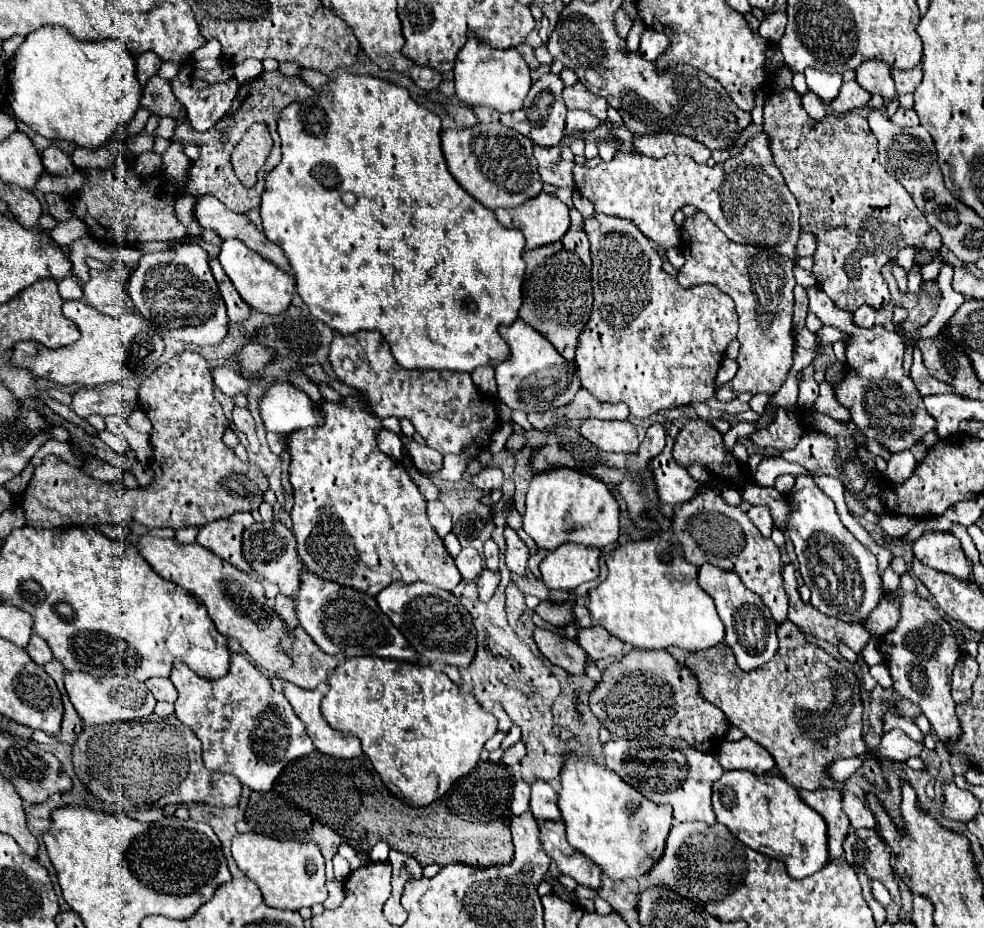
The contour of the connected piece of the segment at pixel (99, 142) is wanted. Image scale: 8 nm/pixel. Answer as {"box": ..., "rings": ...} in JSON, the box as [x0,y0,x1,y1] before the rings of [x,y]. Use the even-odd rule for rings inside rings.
{"box":[9,25,143,149],"rings":[[[45,25],[27,35],[25,43],[9,61],[9,105],[19,121],[47,139],[65,139],[77,147],[99,149],[113,141],[121,125],[129,123],[139,111],[143,87],[135,79],[135,57],[113,39],[95,43],[77,41],[63,27]]]}

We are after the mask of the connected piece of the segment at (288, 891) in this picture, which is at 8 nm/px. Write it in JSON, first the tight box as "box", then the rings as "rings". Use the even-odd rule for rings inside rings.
{"box":[231,833,327,909],"rings":[[[237,833],[231,845],[233,859],[237,867],[253,879],[253,883],[263,891],[263,899],[271,907],[293,909],[313,907],[327,899],[325,889],[325,867],[323,855],[315,843],[295,843],[295,841],[277,841],[259,833]]]}

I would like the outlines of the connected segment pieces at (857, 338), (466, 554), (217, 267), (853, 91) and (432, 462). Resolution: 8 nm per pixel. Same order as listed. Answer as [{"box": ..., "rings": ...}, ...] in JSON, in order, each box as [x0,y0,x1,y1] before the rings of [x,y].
[{"box":[807,285,935,453],"rings":[[[817,285],[807,289],[807,295],[809,311],[815,313],[823,325],[849,335],[845,341],[847,379],[835,393],[837,401],[851,411],[851,421],[863,431],[863,435],[885,445],[891,453],[897,453],[911,449],[925,433],[935,431],[935,419],[923,407],[923,399],[913,381],[903,373],[905,345],[901,337],[887,331],[883,325],[875,325],[871,329],[855,325],[852,314],[837,308]]]},{"box":[455,547,483,583],"rings":[[[463,547],[461,553],[455,557],[455,565],[457,565],[457,569],[459,569],[465,583],[473,581],[483,571],[481,555],[473,547]]]},{"box":[209,257,249,323],"rings":[[[219,257],[215,259],[209,259],[209,265],[211,265],[211,271],[217,279],[217,285],[219,285],[219,291],[225,299],[225,305],[227,305],[227,315],[229,315],[229,321],[231,323],[239,323],[243,319],[249,317],[249,307],[247,303],[243,303],[243,299],[239,299],[239,293],[235,291],[235,287],[231,287],[231,281],[227,279],[221,263],[219,263]]]},{"box":[831,81,871,113],"rings":[[[849,81],[849,83],[843,83],[843,87],[841,87],[839,95],[833,99],[831,107],[835,113],[845,113],[845,111],[857,109],[857,107],[865,107],[869,99],[871,99],[871,95],[857,81]]]},{"box":[403,437,443,471],"rings":[[[407,437],[403,441],[405,441],[405,447],[409,449],[409,455],[415,461],[415,467],[429,467],[429,469],[435,467],[433,471],[439,471],[443,467],[443,455],[439,451],[435,451],[427,445],[419,445],[419,443],[415,443],[413,439],[407,439]]]}]

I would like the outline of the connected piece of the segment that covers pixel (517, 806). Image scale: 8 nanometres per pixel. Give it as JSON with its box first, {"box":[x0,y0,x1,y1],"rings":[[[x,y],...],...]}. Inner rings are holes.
{"box":[511,779,529,815],"rings":[[[515,779],[513,786],[513,803],[511,803],[513,815],[521,815],[523,811],[529,811],[529,785],[523,779]]]}

